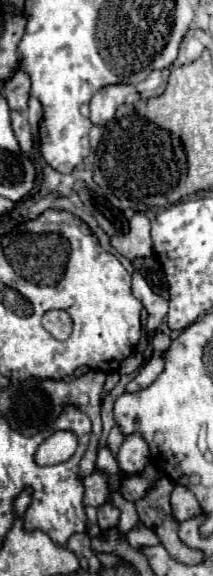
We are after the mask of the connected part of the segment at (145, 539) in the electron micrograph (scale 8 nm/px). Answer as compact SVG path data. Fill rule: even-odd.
M135 526L127 534L127 542L135 550L141 550L141 548L147 548L147 546L155 546L157 544L157 534L151 528L147 528L147 526Z

